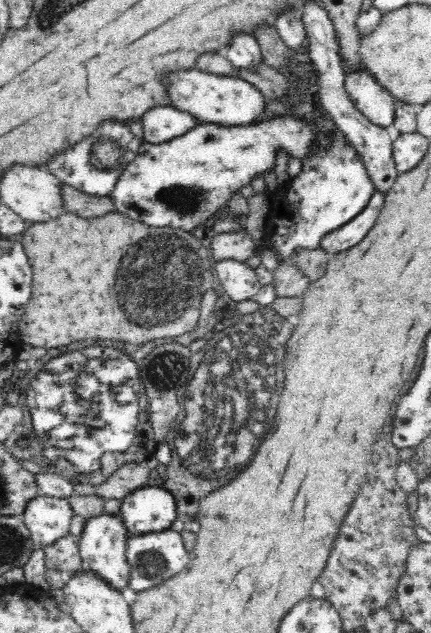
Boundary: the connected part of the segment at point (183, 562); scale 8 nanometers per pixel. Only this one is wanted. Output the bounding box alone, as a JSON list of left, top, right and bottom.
[126,529,190,592]

